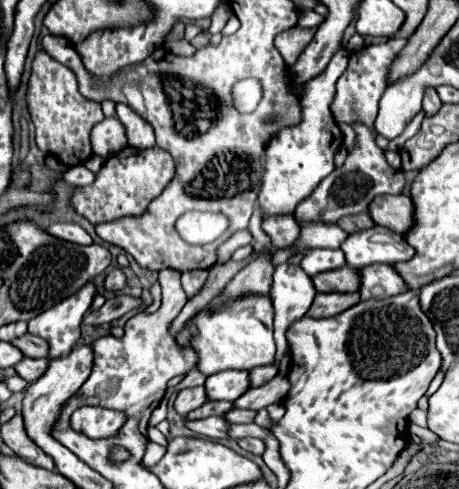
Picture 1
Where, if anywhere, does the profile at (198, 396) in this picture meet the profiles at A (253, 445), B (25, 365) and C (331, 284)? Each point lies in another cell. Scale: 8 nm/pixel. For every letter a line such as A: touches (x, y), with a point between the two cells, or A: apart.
A: apart
B: apart
C: apart

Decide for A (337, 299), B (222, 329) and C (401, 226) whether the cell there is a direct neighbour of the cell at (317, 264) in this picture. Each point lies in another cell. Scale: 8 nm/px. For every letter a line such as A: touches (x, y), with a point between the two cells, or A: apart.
A: apart
B: apart
C: apart

